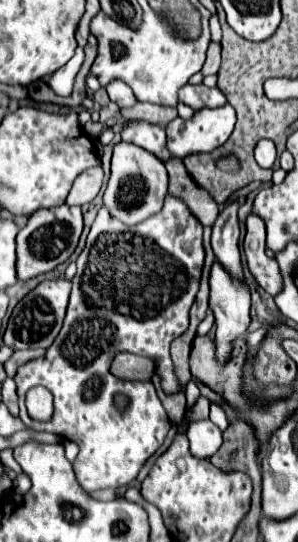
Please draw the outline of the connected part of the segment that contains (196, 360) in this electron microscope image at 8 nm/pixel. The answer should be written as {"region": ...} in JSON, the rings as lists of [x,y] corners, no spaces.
{"region":[[[195,336],[191,350],[191,374],[193,378],[209,384],[233,406],[245,406],[247,398],[241,394],[241,370],[245,366],[245,352],[245,340],[235,338],[229,362],[219,364],[215,360],[215,340],[209,336]]]}

